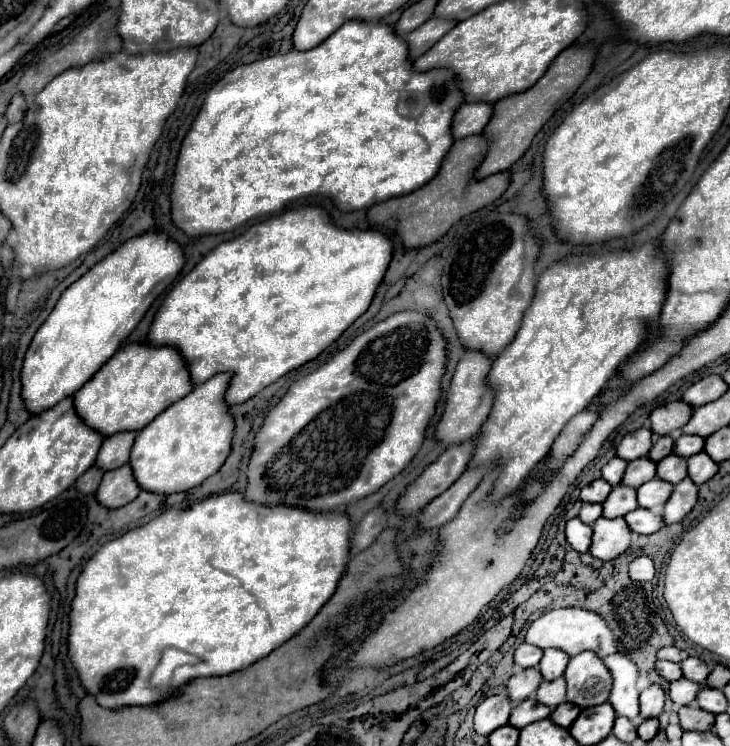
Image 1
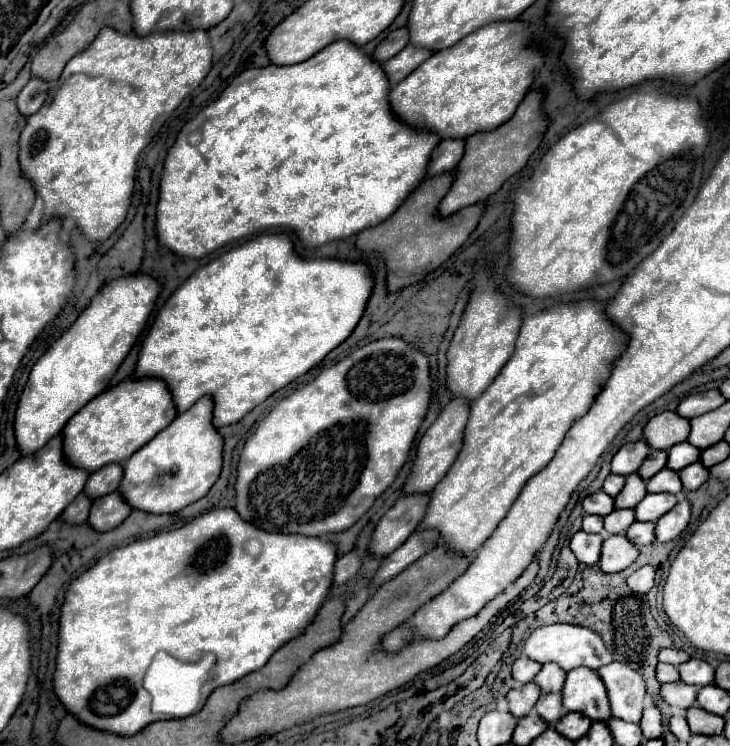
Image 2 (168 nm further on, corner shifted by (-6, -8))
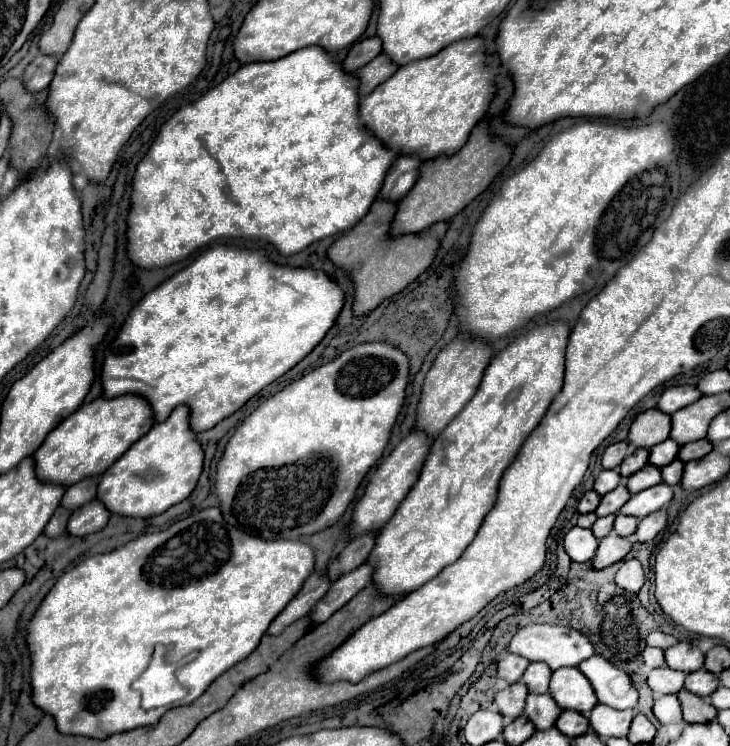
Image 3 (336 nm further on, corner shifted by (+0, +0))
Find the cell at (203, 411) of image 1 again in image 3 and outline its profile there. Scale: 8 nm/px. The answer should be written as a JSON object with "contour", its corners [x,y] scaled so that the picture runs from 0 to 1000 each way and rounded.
{"contour":[[[244,544],[227,566],[211,568],[200,584],[181,595],[173,609],[137,638],[132,668],[145,676],[151,689],[162,692],[205,694],[222,689],[260,665],[277,633],[277,619],[277,601],[266,590],[266,579],[258,568],[258,547]]]}

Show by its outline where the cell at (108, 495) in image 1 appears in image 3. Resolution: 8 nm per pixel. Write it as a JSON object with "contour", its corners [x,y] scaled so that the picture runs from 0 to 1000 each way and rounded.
{"contour":[[[126,670],[126,673],[115,676],[112,681],[107,681],[104,686],[99,686],[90,713],[96,718],[107,718],[107,721],[129,716],[145,705],[148,694],[151,694],[151,686],[142,681],[142,676],[134,670]]]}

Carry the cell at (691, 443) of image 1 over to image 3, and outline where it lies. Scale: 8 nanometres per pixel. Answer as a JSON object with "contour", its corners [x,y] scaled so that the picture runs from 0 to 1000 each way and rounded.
{"contour":[[[912,590],[907,595],[899,595],[896,601],[890,601],[890,611],[888,611],[888,619],[896,622],[899,627],[907,627],[912,622],[918,622],[921,617],[926,617],[929,611],[929,603],[932,598],[923,592],[923,590]]]}

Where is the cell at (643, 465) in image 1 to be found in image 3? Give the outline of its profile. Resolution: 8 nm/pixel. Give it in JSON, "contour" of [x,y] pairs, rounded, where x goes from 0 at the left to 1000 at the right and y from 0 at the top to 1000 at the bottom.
{"contour":[[[855,646],[844,654],[844,657],[838,657],[838,660],[833,660],[833,662],[827,662],[825,665],[825,670],[822,670],[822,678],[819,678],[819,692],[830,692],[830,689],[847,689],[849,686],[849,681],[860,673],[860,668],[863,668],[863,660],[858,657],[858,651],[855,651]]]}

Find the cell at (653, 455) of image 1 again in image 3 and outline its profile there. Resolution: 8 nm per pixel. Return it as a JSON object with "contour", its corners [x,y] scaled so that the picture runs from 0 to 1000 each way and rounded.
{"contour":[[[871,601],[871,603],[866,603],[863,611],[858,611],[858,617],[852,617],[852,622],[849,622],[849,635],[858,641],[858,638],[874,633],[885,619],[888,619],[888,603]]]}

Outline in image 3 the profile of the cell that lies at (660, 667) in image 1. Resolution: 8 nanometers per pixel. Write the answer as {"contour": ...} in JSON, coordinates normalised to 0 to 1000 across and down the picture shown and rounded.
{"contour":[[[888,866],[879,874],[879,879],[882,879],[882,887],[885,887],[888,895],[904,895],[910,890],[910,871],[901,871],[901,869]]]}

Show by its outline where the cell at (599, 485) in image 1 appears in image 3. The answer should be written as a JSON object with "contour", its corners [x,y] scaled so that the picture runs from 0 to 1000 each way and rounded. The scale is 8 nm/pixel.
{"contour":[[[803,660],[800,662],[800,668],[795,670],[795,676],[792,676],[792,686],[795,689],[805,689],[805,686],[814,686],[816,681],[819,681],[819,676],[822,676],[822,665],[816,662],[816,660]]]}

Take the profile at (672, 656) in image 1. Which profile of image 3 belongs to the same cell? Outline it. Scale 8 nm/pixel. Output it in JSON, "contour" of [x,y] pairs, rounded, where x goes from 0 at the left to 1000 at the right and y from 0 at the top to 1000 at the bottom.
{"contour":[[[890,847],[888,850],[888,866],[899,866],[899,869],[907,869],[907,871],[912,871],[912,869],[918,869],[921,863],[926,863],[929,858],[921,853],[921,850],[910,850],[910,847]]]}

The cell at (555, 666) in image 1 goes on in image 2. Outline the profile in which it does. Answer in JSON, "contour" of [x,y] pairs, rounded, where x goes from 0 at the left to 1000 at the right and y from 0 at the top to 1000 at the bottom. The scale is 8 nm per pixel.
{"contour":[[[745,890],[742,898],[734,903],[732,914],[742,922],[742,928],[767,928],[773,906],[775,901],[764,890]]]}

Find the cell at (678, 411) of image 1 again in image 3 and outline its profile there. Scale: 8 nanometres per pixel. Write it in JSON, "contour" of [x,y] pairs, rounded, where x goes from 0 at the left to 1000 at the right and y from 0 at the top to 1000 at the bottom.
{"contour":[[[893,547],[871,558],[860,579],[860,595],[890,603],[893,598],[910,592],[915,582],[918,582],[918,558],[904,552],[901,547]]]}

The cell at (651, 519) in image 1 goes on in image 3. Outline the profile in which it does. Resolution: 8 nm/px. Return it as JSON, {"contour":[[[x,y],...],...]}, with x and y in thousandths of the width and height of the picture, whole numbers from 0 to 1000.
{"contour":[[[844,689],[844,697],[841,697],[841,713],[844,713],[847,718],[866,721],[866,713],[871,710],[871,702],[874,702],[874,697],[871,697],[868,692]]]}

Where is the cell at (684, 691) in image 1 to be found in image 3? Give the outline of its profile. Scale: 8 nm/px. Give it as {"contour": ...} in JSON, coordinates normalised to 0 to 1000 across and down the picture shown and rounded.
{"contour":[[[907,893],[907,895],[896,895],[888,901],[888,920],[893,922],[896,933],[929,930],[937,922],[937,909],[940,909],[937,901]]]}

